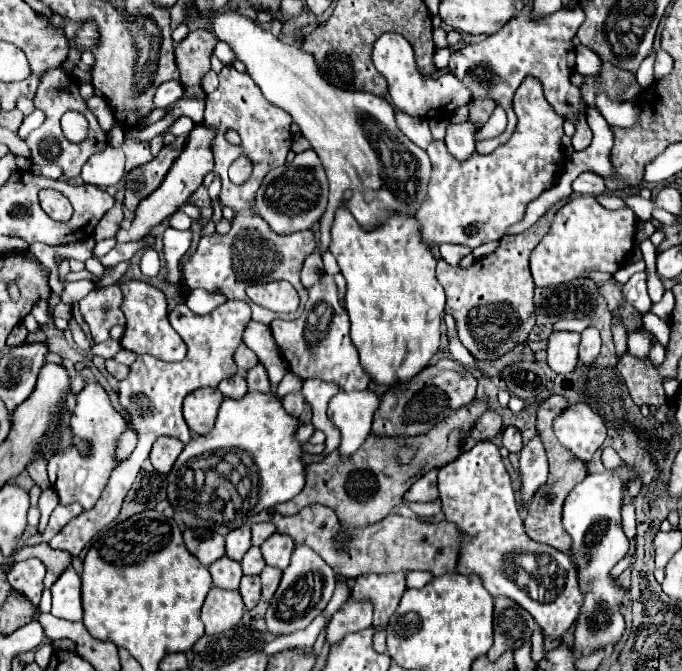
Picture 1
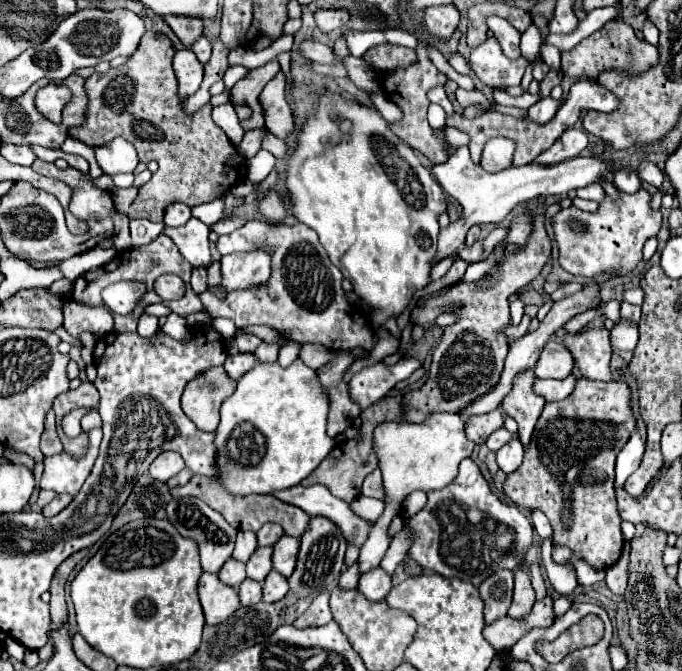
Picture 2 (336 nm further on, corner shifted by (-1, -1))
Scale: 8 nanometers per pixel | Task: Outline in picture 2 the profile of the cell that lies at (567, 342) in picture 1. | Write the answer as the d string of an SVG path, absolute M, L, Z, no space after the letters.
M549 341L543 347L533 371L539 379L565 379L573 371L573 357L561 343Z

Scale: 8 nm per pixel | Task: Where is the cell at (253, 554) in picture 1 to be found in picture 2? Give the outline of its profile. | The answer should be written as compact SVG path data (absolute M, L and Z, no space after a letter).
M257 547L255 553L251 555L251 559L247 561L247 577L255 579L255 581L263 581L267 577L267 573L273 569L271 565L271 547Z

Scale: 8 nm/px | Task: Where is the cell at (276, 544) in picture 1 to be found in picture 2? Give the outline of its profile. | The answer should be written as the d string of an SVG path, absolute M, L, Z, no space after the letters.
M283 535L275 545L273 545L273 569L279 571L283 577L291 577L295 571L297 563L297 553L299 553L299 539Z

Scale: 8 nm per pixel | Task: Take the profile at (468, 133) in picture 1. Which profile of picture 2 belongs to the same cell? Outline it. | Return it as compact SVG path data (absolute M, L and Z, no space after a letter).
M547 97L547 99L541 99L539 103L535 103L531 109L529 109L529 119L535 121L535 123L547 123L555 117L557 109L563 105L563 99L561 101L555 101L553 97Z

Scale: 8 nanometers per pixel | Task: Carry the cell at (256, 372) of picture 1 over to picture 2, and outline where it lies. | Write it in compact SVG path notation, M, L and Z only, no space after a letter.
M245 333L245 335L237 335L235 337L235 343L237 343L237 347L239 347L241 353L253 353L257 349L257 345L261 343L261 339L255 337L255 335Z

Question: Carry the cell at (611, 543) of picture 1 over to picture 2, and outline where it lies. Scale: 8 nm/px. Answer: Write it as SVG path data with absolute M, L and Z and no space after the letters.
M633 433L631 439L627 441L627 445L621 449L621 453L617 455L617 479L615 479L615 487L623 487L623 483L627 481L627 477L641 465L645 453L645 441L639 433Z

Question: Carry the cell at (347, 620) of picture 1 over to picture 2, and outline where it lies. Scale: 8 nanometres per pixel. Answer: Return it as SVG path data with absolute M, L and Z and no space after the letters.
M431 413L423 423L419 425L409 425L409 423L395 423L387 421L381 423L375 429L375 453L379 457L379 469L383 473L383 491L385 491L385 511L381 517L373 523L371 535L361 547L359 555L359 567L361 573L367 573L379 565L383 559L387 547L389 547L389 537L387 537L387 527L391 519L401 511L401 503L405 497L417 489L429 493L447 487L453 477L457 475L459 461L465 457L471 457L473 453L473 441L467 439L465 435L465 421L459 417L459 413Z

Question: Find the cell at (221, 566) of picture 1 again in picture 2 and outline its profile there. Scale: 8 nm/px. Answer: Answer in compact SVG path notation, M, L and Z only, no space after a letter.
M229 559L223 569L217 573L219 579L231 587L239 587L243 581L245 581L245 563L241 561L235 561L235 559Z

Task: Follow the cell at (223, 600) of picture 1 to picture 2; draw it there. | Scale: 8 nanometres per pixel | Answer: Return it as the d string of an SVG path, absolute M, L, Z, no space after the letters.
M203 573L199 579L199 599L205 611L207 625L223 623L241 607L237 589L221 583L219 577L211 573Z

